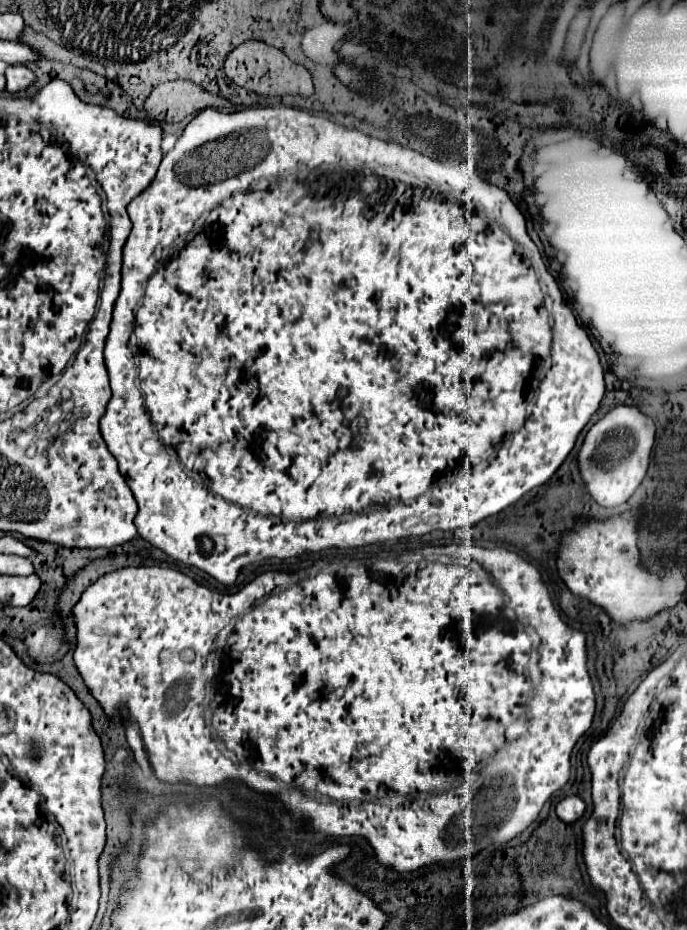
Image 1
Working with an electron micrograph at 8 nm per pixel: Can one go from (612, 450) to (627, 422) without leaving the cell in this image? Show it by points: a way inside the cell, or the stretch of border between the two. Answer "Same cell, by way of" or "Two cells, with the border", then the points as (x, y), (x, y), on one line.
Same cell, by way of (626, 435)

